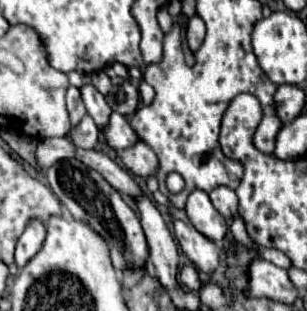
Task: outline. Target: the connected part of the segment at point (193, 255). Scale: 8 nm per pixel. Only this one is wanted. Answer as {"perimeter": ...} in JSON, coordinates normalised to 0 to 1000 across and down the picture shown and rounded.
{"perimeter":[[[567,707],[567,752],[593,810],[638,849],[645,868],[684,881],[710,855],[710,804],[691,772],[658,759],[625,720]]]}

